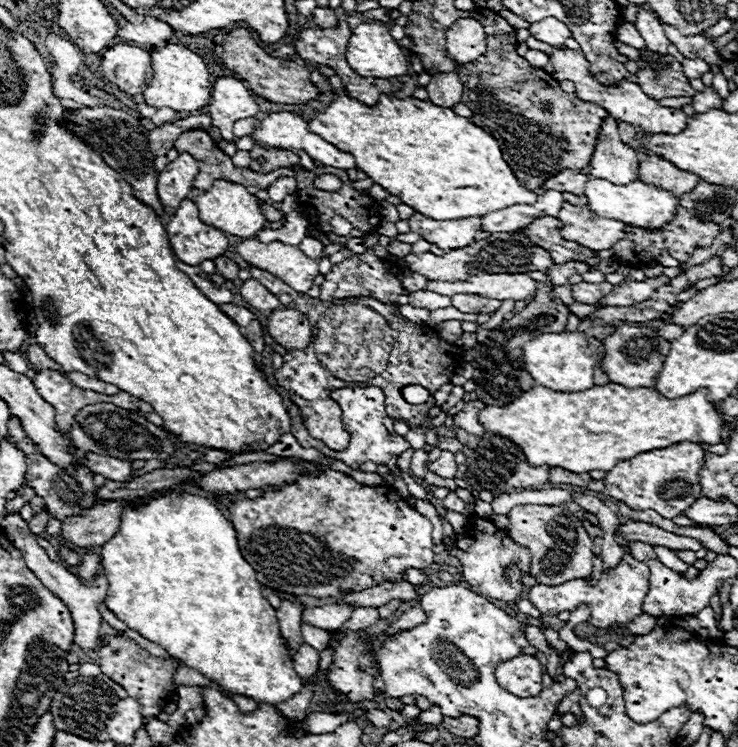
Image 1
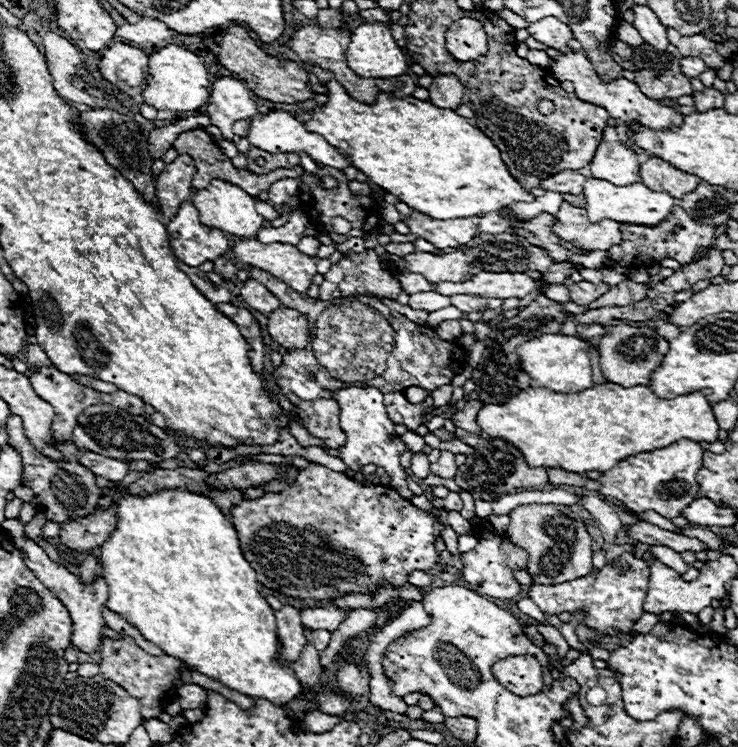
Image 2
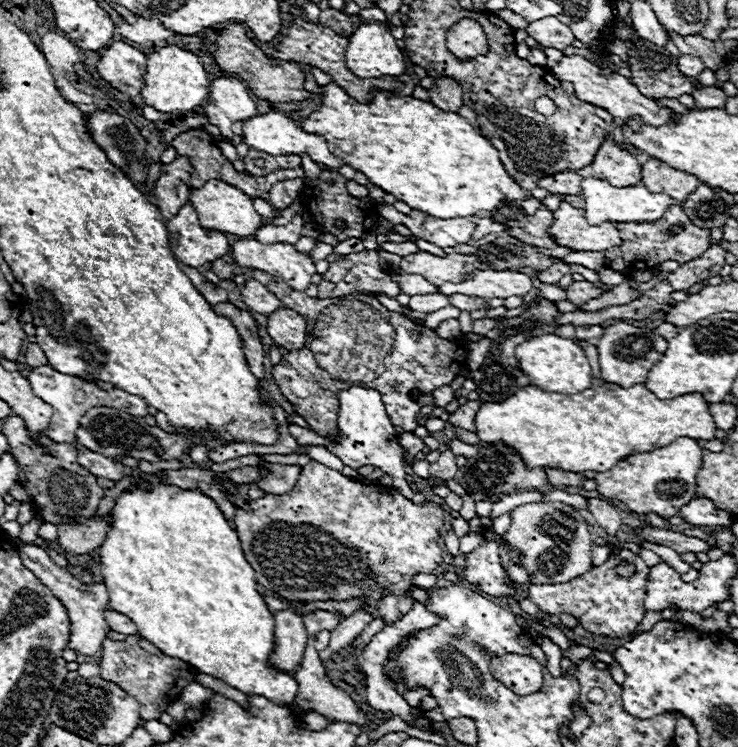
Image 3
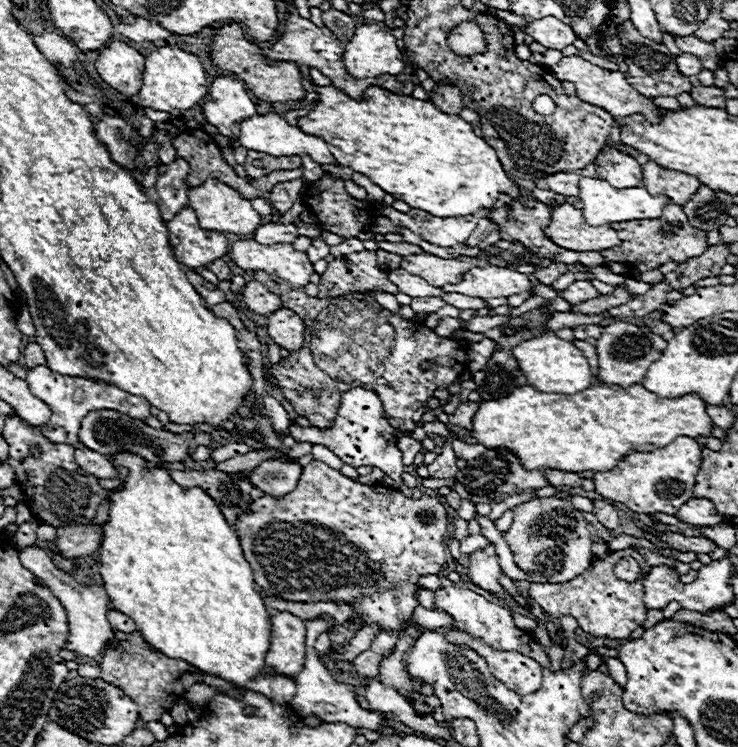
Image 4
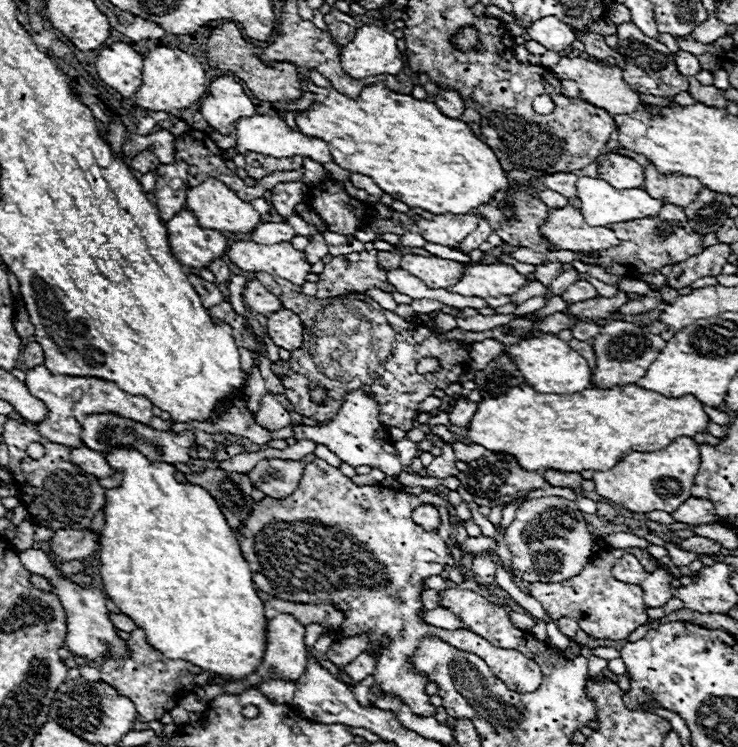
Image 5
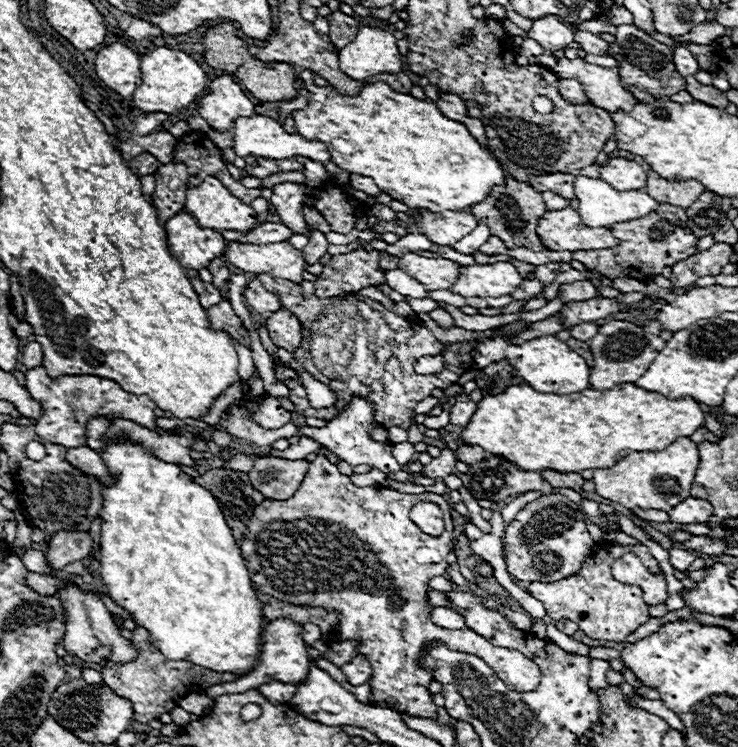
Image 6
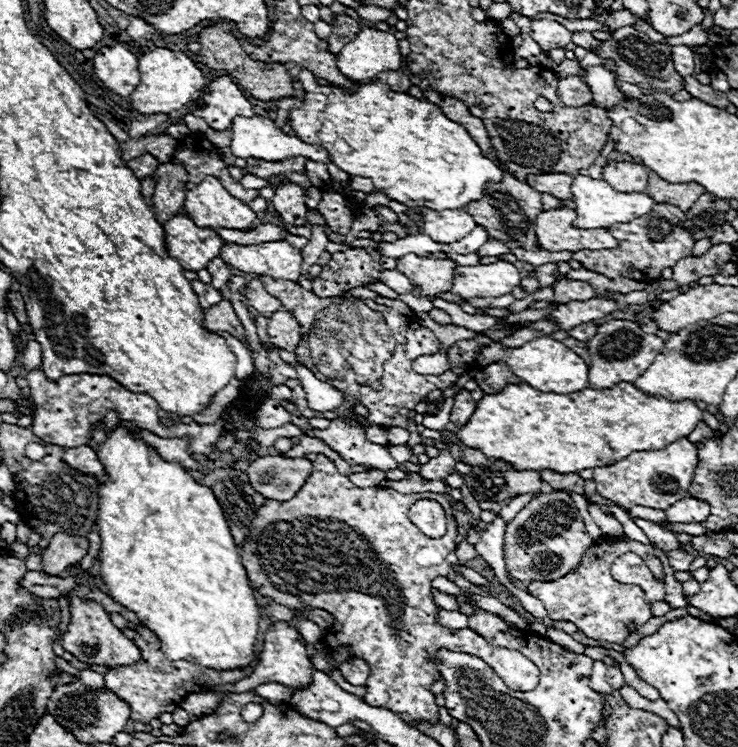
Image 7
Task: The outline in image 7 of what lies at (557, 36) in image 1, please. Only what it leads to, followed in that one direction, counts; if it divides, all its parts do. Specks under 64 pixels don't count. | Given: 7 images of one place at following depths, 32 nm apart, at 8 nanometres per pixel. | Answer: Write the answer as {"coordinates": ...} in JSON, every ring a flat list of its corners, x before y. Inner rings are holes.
{"coordinates":[[534,20,530,36,544,52,548,52,552,48,568,46,572,42,572,34,554,20]]}

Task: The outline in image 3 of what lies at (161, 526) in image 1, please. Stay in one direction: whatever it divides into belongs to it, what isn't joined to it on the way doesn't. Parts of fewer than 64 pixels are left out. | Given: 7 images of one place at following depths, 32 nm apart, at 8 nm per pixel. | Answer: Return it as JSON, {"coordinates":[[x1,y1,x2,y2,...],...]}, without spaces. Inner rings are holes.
{"coordinates":[[122,456,118,458,120,464,132,468,132,484,128,486,128,490,124,490,122,494,116,496,116,502,114,502,114,508,112,508,112,526,106,534,106,540,102,542,100,546,100,572,102,572,102,578,104,578,104,584,108,588,108,596,110,596,110,608,128,616,136,626,138,626,138,632,144,640,152,642,160,652,164,652,166,656,170,658,180,658,184,662,188,662,190,666,194,666,196,670,200,670,202,674,210,674,214,678,220,678,224,680,226,684,230,684,232,688,244,692,244,694,260,694,264,698,268,698,270,702,274,704,290,704,298,692,298,682,292,674,286,674,286,672,280,672,280,670,274,670,270,664,268,664,268,656,272,652,272,646,274,646,274,618,272,614,268,612,268,606,264,602,264,598,260,596,260,592,256,590,256,576,254,576,254,570,252,566,246,562,244,558,244,552,240,548,240,540,236,536,236,530,230,526,230,522,226,522,224,514,220,512,220,508,214,504,212,498,208,498,206,494,202,494,200,490,184,490,184,488,178,488,178,486,172,486,172,484,162,484,162,474,156,472,156,474,144,474,138,470,138,464,140,460,138,458,130,458,130,456]]}

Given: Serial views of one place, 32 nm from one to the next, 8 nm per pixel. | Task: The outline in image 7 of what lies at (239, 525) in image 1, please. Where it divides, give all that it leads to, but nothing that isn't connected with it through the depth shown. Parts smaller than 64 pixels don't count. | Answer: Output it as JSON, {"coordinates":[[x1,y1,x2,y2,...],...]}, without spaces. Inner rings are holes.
{"coordinates":[[318,454,314,460,312,476,292,500,266,500,266,504,256,512,256,518,250,526,250,540,244,542,240,552,242,566,250,578,250,586,262,596,274,598,274,602,292,610,308,612,320,608,332,614,332,626,328,628,330,632,320,638,322,646,326,650,348,646,350,658,364,660,370,666,364,702,398,714,398,718,402,718,406,724,438,724,438,704,434,702,430,688,440,680,438,664,434,662,434,656,440,648,482,658,510,688,520,692,534,690,540,678,536,664,518,650,494,648,472,630,450,630,436,622,436,610,440,606,436,606,432,598,432,580,452,572,452,564,446,560,446,556,458,546,458,526,451,504,446,494,436,492,400,494,390,488,358,488,348,480,348,476,336,470,332,460],[422,498,438,500,444,508,448,522,448,532,444,538,428,538,410,522,408,510,416,500]]}

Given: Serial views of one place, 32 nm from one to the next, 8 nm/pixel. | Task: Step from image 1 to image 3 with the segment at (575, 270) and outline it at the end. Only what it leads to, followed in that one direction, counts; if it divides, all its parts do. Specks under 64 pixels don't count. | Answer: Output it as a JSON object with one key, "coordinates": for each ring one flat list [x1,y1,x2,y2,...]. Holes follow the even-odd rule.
{"coordinates":[[554,262,548,270,538,272,536,278,538,278,542,284,556,284,556,282,558,282,564,274,568,274,568,272,570,272,568,264,564,264,564,262]]}

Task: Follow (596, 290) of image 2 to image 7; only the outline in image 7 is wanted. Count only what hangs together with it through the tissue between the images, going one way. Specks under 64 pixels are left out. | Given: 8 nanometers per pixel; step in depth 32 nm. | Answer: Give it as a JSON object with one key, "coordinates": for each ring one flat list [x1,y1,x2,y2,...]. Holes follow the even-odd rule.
{"coordinates":[[558,280,554,284,554,302,556,304,566,304,566,302,572,302,572,300,578,300,578,302,586,302,594,298,594,290,588,282,582,282,582,280]]}

